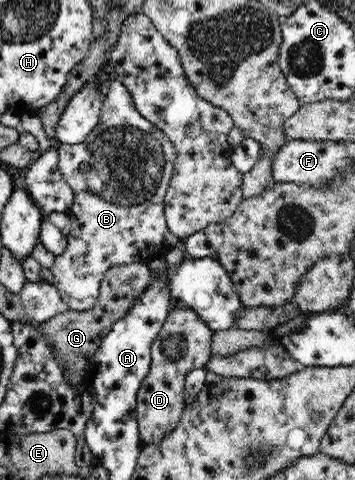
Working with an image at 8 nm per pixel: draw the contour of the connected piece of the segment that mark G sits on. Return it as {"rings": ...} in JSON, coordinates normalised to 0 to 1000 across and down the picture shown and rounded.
{"rings":[[[406,548],[324,550],[293,569],[282,617],[265,642],[237,650],[194,642],[130,671],[96,671],[101,681],[113,681],[130,698],[146,702],[146,727],[152,727],[158,744],[169,746],[169,752],[192,765],[192,771],[186,771],[194,779],[192,790],[208,806],[220,804],[231,779],[254,777],[256,744],[276,729],[293,700],[315,688],[318,675],[355,658],[361,646],[377,638],[377,625],[400,608],[411,608],[434,588],[434,577]]]}

